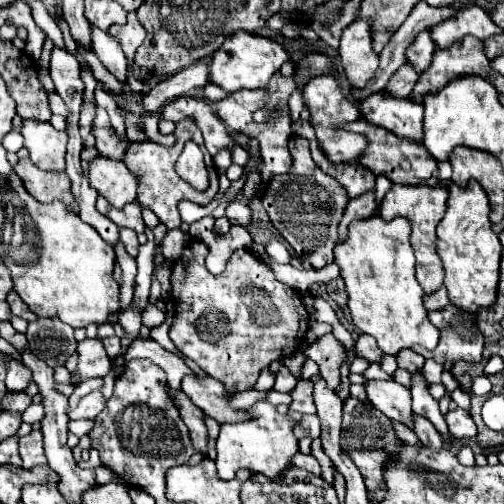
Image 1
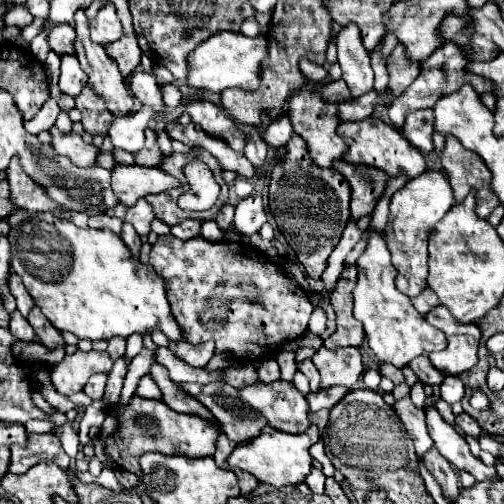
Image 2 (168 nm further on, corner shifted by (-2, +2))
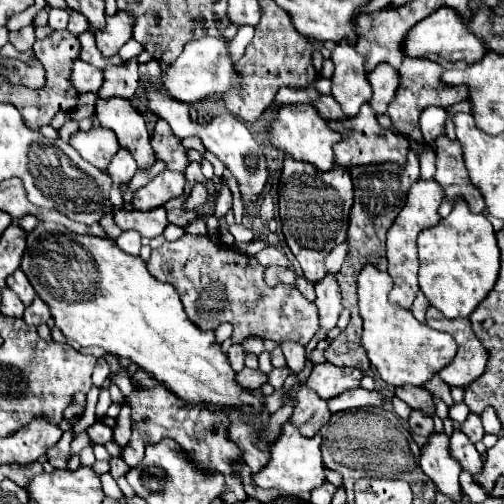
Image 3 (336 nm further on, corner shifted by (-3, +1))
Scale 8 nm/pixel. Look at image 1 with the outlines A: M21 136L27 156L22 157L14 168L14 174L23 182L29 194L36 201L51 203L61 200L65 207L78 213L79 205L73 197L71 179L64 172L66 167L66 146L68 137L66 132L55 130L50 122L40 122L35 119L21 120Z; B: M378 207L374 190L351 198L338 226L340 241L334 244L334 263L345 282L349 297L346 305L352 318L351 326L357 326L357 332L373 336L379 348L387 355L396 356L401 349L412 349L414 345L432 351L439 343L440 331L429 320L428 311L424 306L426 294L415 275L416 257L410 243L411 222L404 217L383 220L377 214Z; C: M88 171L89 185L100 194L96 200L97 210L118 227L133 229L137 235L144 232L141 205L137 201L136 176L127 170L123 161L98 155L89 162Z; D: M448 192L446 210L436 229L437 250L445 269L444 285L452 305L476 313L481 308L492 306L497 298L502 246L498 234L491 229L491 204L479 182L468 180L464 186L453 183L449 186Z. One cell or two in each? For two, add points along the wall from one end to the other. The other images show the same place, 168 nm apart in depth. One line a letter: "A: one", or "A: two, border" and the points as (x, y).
A: two, border (26, 156), (41, 169), (63, 171)
B: two, border (376, 214), (364, 218), (356, 218), (351, 221), (347, 225), (341, 240)
C: two, border (100, 195), (112, 207), (117, 209), (121, 209), (130, 202), (137, 203)
D: one

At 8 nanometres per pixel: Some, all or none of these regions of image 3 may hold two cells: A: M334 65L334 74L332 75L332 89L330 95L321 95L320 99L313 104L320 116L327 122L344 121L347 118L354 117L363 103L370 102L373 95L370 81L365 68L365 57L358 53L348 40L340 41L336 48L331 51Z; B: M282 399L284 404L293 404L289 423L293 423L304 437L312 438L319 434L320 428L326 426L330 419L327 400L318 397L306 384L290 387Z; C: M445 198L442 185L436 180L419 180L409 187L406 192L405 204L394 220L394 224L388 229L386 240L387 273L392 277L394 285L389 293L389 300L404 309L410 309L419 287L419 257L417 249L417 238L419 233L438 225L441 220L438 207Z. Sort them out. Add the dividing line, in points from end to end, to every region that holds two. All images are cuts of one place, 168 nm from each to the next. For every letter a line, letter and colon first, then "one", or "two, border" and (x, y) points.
A: two, border (332, 94), (339, 106), (347, 117)
B: one
C: one

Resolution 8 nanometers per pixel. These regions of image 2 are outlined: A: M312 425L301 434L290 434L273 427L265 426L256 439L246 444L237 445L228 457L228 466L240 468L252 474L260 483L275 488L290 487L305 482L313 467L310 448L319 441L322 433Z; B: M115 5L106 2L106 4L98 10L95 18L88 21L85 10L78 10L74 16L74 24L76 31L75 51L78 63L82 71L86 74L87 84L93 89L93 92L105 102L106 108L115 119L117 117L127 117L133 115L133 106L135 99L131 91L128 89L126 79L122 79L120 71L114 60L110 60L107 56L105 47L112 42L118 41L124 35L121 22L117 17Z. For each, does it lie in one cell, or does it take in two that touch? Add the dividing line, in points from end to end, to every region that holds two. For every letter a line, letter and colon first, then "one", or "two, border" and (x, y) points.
A: one
B: two, border (88, 21), (90, 39), (104, 47)

